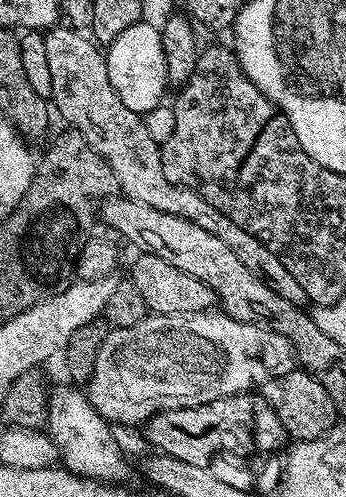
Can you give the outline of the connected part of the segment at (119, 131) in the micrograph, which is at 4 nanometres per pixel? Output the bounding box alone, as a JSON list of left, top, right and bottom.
[45,27,307,306]

